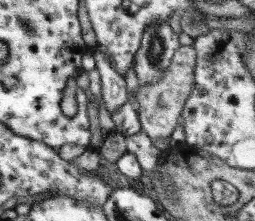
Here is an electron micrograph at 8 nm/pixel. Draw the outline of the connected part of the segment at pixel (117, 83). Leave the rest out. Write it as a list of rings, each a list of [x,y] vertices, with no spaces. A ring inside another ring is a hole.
[[[100,46],[92,50],[96,61],[96,68],[99,70],[101,79],[101,91],[107,111],[111,114],[119,109],[125,102],[129,101],[125,78],[117,73],[108,60],[108,54],[100,49]]]

